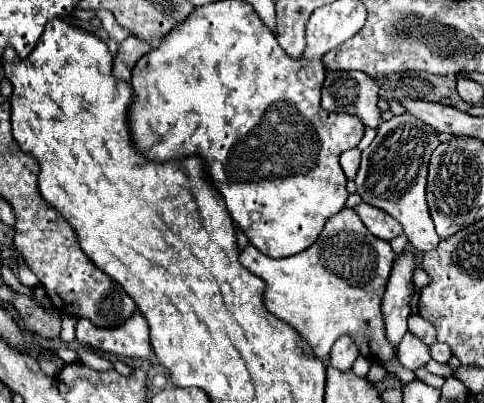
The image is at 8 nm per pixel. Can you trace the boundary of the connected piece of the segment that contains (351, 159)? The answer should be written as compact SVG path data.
M350 149L350 151L344 151L342 157L340 157L340 165L346 173L348 179L354 179L356 173L358 173L358 167L360 167L360 155L362 151L360 149Z

